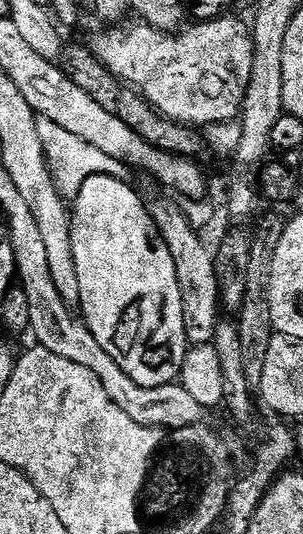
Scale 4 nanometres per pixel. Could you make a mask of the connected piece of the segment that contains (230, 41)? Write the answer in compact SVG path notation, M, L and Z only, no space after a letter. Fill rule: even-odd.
M220 17L196 22L196 27L178 33L158 31L148 23L135 21L132 27L115 27L94 36L93 50L99 60L124 83L135 88L150 101L166 119L202 129L217 123L229 123L240 118L243 98L253 73L255 43L251 40L251 27L239 19Z

